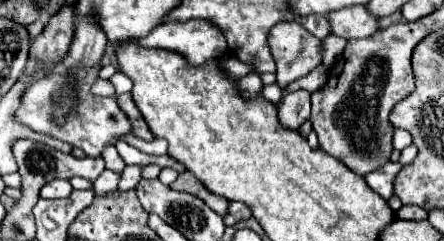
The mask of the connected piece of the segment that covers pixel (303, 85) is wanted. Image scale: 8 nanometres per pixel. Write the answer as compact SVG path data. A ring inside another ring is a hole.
M320 65L320 67L316 67L314 69L314 73L310 73L310 75L306 75L304 79L298 79L287 86L286 90L288 92L297 91L300 89L306 89L308 93L314 93L314 91L318 91L324 83L326 83L326 67L324 65Z

